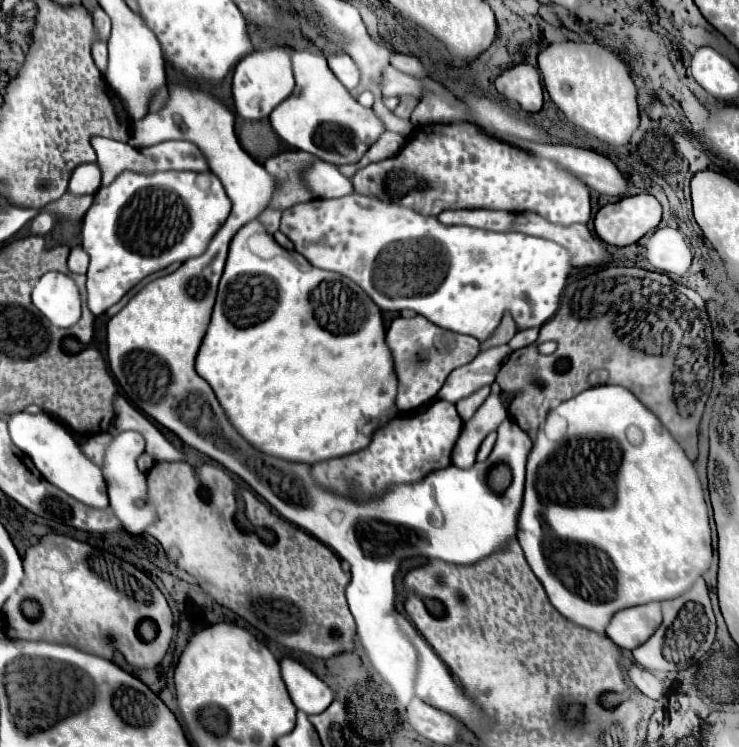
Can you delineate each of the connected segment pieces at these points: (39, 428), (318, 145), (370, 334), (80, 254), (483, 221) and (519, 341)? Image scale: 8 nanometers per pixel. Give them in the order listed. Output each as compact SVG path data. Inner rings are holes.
M21 412L19 416L15 416L15 420L11 416L7 424L9 424L9 434L13 444L33 460L33 464L37 466L37 470L43 474L45 480L49 480L53 486L61 488L63 492L67 492L69 496L77 498L87 506L93 506L93 508L109 506L107 484L101 472L101 466L93 464L83 454L79 442L73 438L71 430L63 422L59 422L47 412L39 412L39 414Z
M293 50L295 90L271 112L271 126L293 148L309 152L329 164L357 164L385 132L371 108L363 108L329 70L327 60L307 50Z
M259 218L251 220L251 224L245 224L245 228L241 228L229 244L229 258L227 258L225 272L223 272L223 278L221 278L221 284L219 284L219 294L217 294L215 310L213 310L213 316L211 316L211 324L209 324L209 330L203 338L201 350L197 354L197 364L195 364L197 374L211 384L211 388L215 390L215 394L217 394L221 406L225 408L231 424L257 450L261 450L265 454L271 454L271 456L277 456L277 458L283 458L283 460L289 460L289 462L305 462L305 464L315 464L315 462L321 462L321 460L353 454L353 452L365 448L370 443L373 433L387 424L399 412L397 406L395 406L397 374L393 372L393 356L389 352L389 346L385 344L385 326L383 326L381 310L357 284L353 284L351 280L345 280L345 278L343 278L341 284L343 284L343 290L349 290L349 292L345 296L341 296L339 292L331 294L329 290L335 290L337 274L325 272L321 268L311 266L297 252L293 252L291 258L275 256L271 260L263 260L263 258L255 256L249 250L247 240L259 230L263 230L263 224L259 222Z
M81 246L71 248L71 254L68 256L67 265L71 272L75 274L86 274L89 266L89 256Z
M445 210L437 218L443 224L465 224L483 230L509 232L513 228L515 214L505 210Z
M530 328L527 330L518 331L515 336L508 343L512 351L523 348L538 338L540 328Z

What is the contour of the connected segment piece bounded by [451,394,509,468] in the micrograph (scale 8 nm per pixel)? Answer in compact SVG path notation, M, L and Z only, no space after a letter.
M489 394L487 400L473 414L473 418L463 424L463 432L452 452L452 464L459 468L473 466L477 450L479 450L481 442L485 440L485 436L489 432L493 432L507 416L509 414L501 404L499 394Z

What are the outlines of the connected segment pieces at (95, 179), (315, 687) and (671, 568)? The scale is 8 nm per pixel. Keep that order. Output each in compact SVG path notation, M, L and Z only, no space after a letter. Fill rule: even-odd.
M89 162L89 164L81 164L73 170L68 191L77 196L85 196L85 194L95 194L99 186L101 186L99 164Z
M283 658L281 674L297 710L303 710L305 714L321 714L333 702L333 690L297 660Z
M593 386L575 398L563 402L559 406L561 416L567 418L567 438L563 442L553 442L545 436L543 428L537 434L537 440L533 442L533 450L529 454L527 462L527 482L525 482L525 496L523 506L519 510L517 520L517 538L525 552L527 562L531 564L533 574L541 580L551 604L571 622L595 630L605 632L605 626L609 624L613 612L619 612L621 608L631 608L639 604L649 604L655 600L671 600L687 592L693 582L703 576L713 560L713 548L711 548L711 528L709 528L709 516L707 516L707 504L703 496L703 488L697 476L697 470L693 462L685 456L683 448L675 442L675 438L669 434L669 430L659 422L659 418L645 408L627 388L623 386Z

